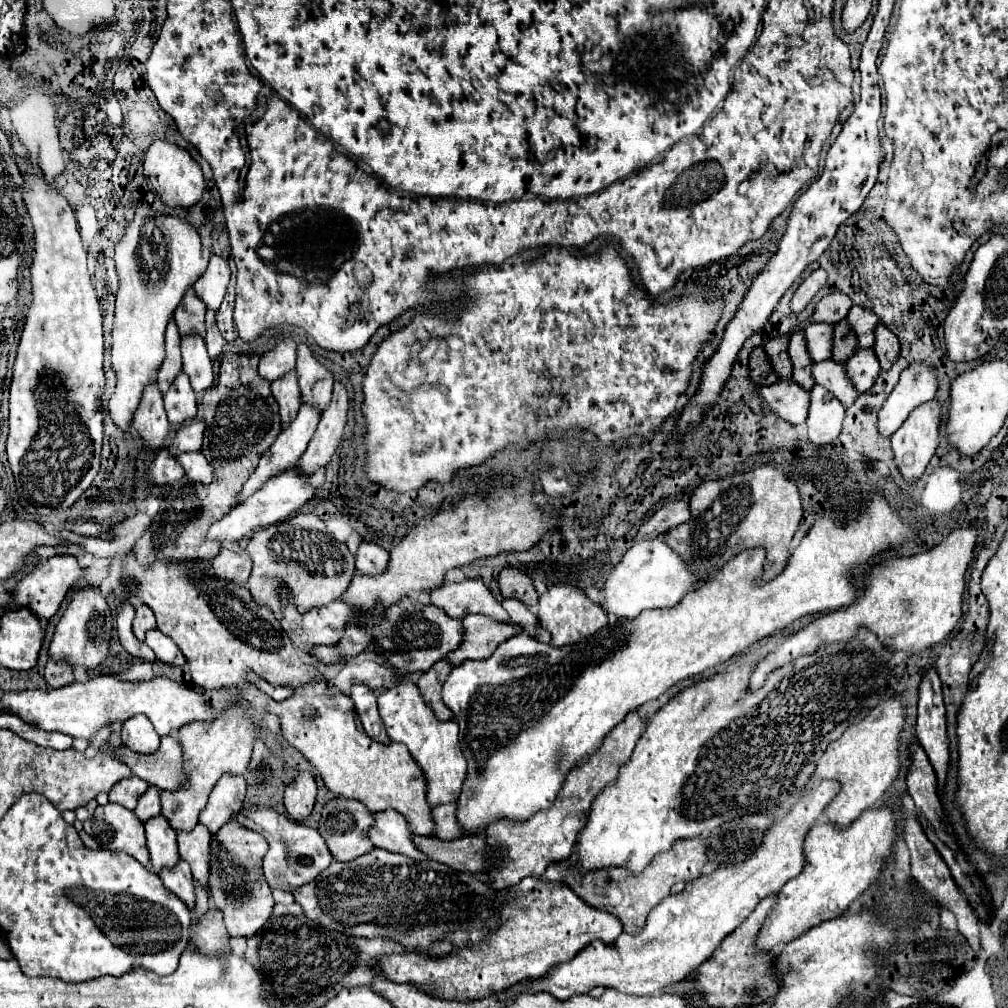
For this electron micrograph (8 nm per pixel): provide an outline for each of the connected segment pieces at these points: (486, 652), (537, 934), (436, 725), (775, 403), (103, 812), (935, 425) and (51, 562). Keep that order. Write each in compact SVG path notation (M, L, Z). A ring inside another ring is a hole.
M483 614L465 616L463 630L467 632L467 640L463 640L463 648L459 648L459 652L451 652L451 656L445 658L453 666L461 664L463 660L469 660L469 658L483 660L483 658L491 656L491 652L501 642L505 642L507 638L521 632L521 628L517 628L515 624L495 622Z
M379 848L351 862L351 878L341 880L339 876L331 876L331 884L317 878L315 882L293 888L291 894L303 908L305 916L325 928L347 936L381 936L399 942L403 946L403 954L379 956L375 962L373 968L379 978L395 984L413 984L445 1000L479 1000L495 992L503 992L503 988L511 988L523 980L543 978L551 968L569 962L593 940L613 944L623 932L623 924L617 916L585 904L585 900L561 882L547 882L543 878L529 876L511 888L495 890L485 876L457 872L433 860L415 862ZM441 940L451 942L453 950L445 956L431 956L429 950Z
M397 672L397 682L391 688L383 688L377 694L379 702L379 714L387 728L387 734L393 742L401 742L409 748L411 756L417 760L417 764L423 768L427 778L427 800L435 806L453 802L459 792L461 784L465 780L467 762L459 748L459 726L455 720L439 720L435 712L429 708L429 704L423 700L419 688L413 684L411 676Z
M793 380L775 382L759 388L759 396L767 402L771 412L789 424L803 424L809 410L809 392L799 388Z
M111 802L97 806L93 818L85 822L85 832L93 836L103 850L123 850L143 866L151 868L149 850L145 844L145 828L135 812Z
M929 400L921 406L917 406L907 416L907 420L901 424L901 428L891 436L895 462L907 480L919 480L919 476L923 474L931 456L935 454L937 444L939 444L939 422L941 422L941 404L937 400Z
M69 554L53 556L53 558L45 560L45 562L41 562L41 564L35 568L35 572L31 570L29 574L25 574L25 576L17 582L17 586L15 586L15 590L13 590L13 608L29 608L29 610L39 618L41 626L45 628L47 620L59 610L59 604L63 602L67 590L69 590L75 582L79 582L81 578L83 578L83 570L79 568L79 564L77 564L77 560L75 560L73 556L69 556Z

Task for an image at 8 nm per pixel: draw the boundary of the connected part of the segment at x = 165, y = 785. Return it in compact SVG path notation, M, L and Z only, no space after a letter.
M163 736L159 750L153 754L139 754L131 752L127 746L121 746L117 756L127 762L129 768L133 768L135 776L155 784L159 790L175 792L189 784L189 776L185 774L183 748L173 736Z

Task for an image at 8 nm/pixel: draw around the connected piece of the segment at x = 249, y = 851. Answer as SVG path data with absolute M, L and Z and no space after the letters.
M235 820L227 822L211 836L209 890L211 900L223 914L225 928L231 936L253 936L271 916L275 902L261 866L267 848L267 840L263 840L261 834L237 824Z

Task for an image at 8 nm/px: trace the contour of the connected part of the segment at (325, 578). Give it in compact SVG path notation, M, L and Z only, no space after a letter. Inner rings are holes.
M299 514L291 520L273 524L271 528L257 530L249 540L247 552L253 560L253 572L247 580L247 588L255 594L255 600L269 604L269 608L279 616L275 588L283 584L289 590L289 600L299 606L301 612L329 604L347 590L351 576L355 572L355 556L349 548L337 542L325 528L323 520L315 514Z

